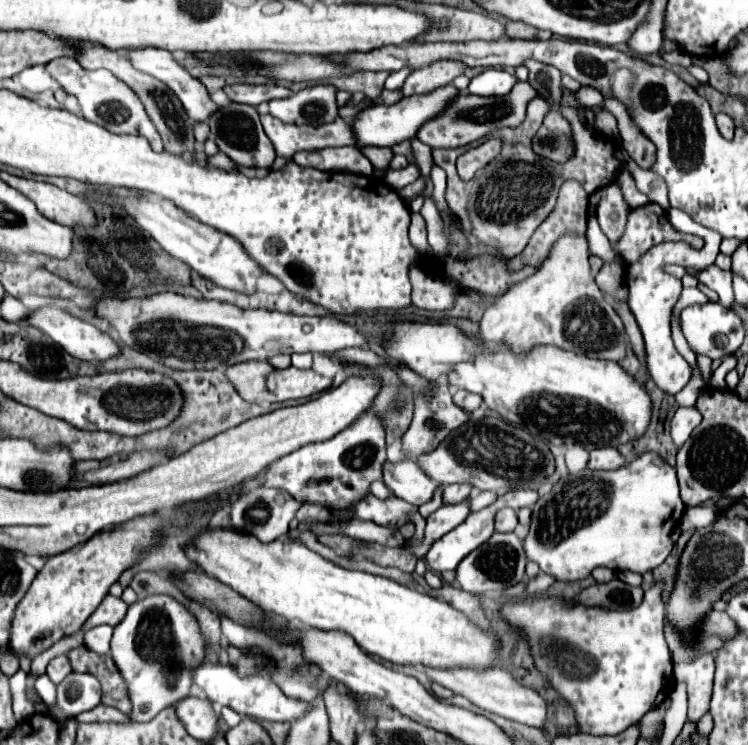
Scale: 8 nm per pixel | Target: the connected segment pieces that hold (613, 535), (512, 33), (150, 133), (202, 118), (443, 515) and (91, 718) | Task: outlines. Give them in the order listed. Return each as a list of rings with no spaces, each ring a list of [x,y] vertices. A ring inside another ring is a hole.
[[[644,452],[628,466],[612,472],[592,472],[590,468],[584,468],[578,474],[560,478],[532,508],[532,524],[524,540],[524,550],[528,560],[536,562],[542,572],[554,574],[558,580],[582,580],[596,566],[606,566],[616,572],[632,570],[644,574],[660,566],[672,552],[674,542],[670,532],[680,522],[682,514],[684,502],[678,494],[676,470],[666,464],[660,454]]]
[[[506,22],[506,32],[508,38],[524,38],[524,40],[534,40],[536,38],[536,28],[524,24],[524,22]]]
[[[56,58],[48,64],[48,72],[52,74],[54,80],[60,82],[60,86],[74,94],[82,106],[84,118],[114,132],[114,134],[134,134],[134,136],[144,136],[150,144],[154,152],[162,150],[162,140],[158,130],[154,128],[152,120],[148,118],[140,98],[132,92],[132,88],[128,88],[122,80],[118,80],[114,74],[110,74],[108,70],[84,70],[80,68],[80,64],[76,64],[74,58]]]
[[[160,48],[130,50],[130,60],[138,70],[164,80],[168,88],[180,98],[194,122],[206,122],[208,116],[216,112],[218,106],[210,100],[204,84],[186,72],[180,64],[176,64],[176,58],[170,52]]]
[[[464,500],[460,504],[444,504],[442,508],[438,508],[434,514],[428,516],[424,542],[422,544],[412,544],[412,546],[408,546],[408,550],[412,554],[416,554],[418,558],[422,558],[428,552],[432,540],[438,540],[440,536],[444,536],[446,532],[450,532],[452,528],[462,524],[468,514],[470,514],[468,500]]]
[[[98,704],[94,710],[88,710],[88,712],[82,712],[78,716],[80,722],[130,722],[126,714],[122,714],[120,710],[116,708],[110,708],[110,706],[104,706],[104,704]]]

